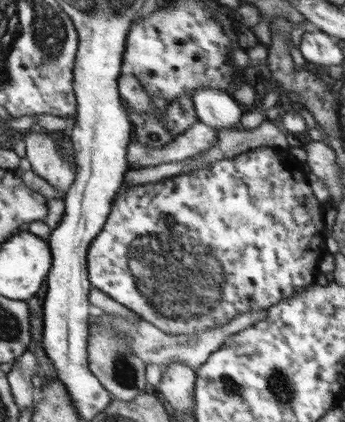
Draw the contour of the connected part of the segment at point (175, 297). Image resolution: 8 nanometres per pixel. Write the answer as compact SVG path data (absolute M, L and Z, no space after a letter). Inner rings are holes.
M260 147L251 151L237 154L229 159L213 161L202 169L193 169L183 176L169 177L158 182L136 185L123 191L115 206L112 208L112 215L104 231L93 243L89 253L89 270L92 284L105 292L108 296L125 305L140 318L146 318L159 330L170 335L185 335L197 333L203 330L213 329L217 325L227 324L237 318L241 313L267 309L279 303L281 300L289 300L299 292L307 291L308 287L315 282L317 264L321 260L321 246L325 254L325 242L323 242L323 216L321 216L321 201L318 201L307 182L307 174L303 170L303 163L294 161L287 149L280 147ZM161 215L173 215L175 221L172 226L164 224Z

